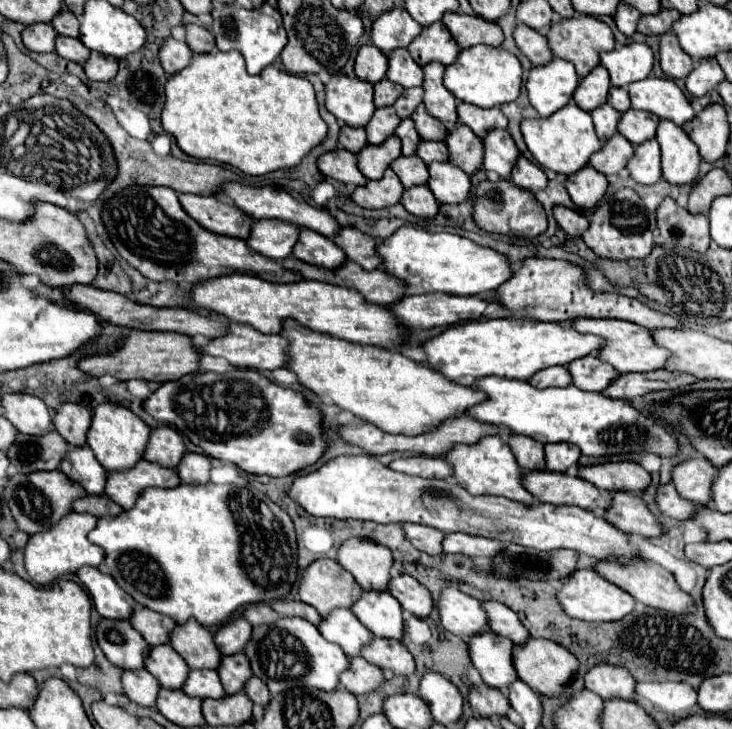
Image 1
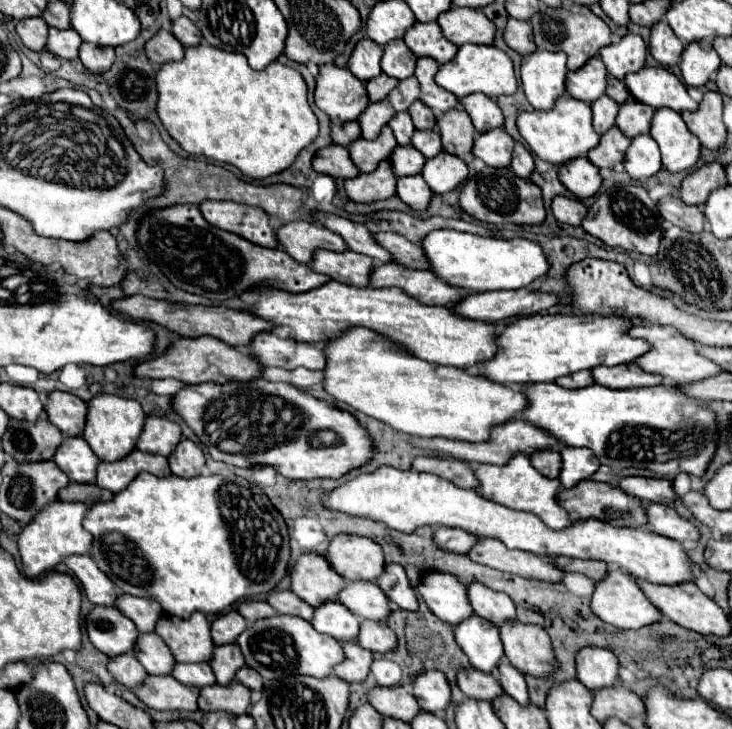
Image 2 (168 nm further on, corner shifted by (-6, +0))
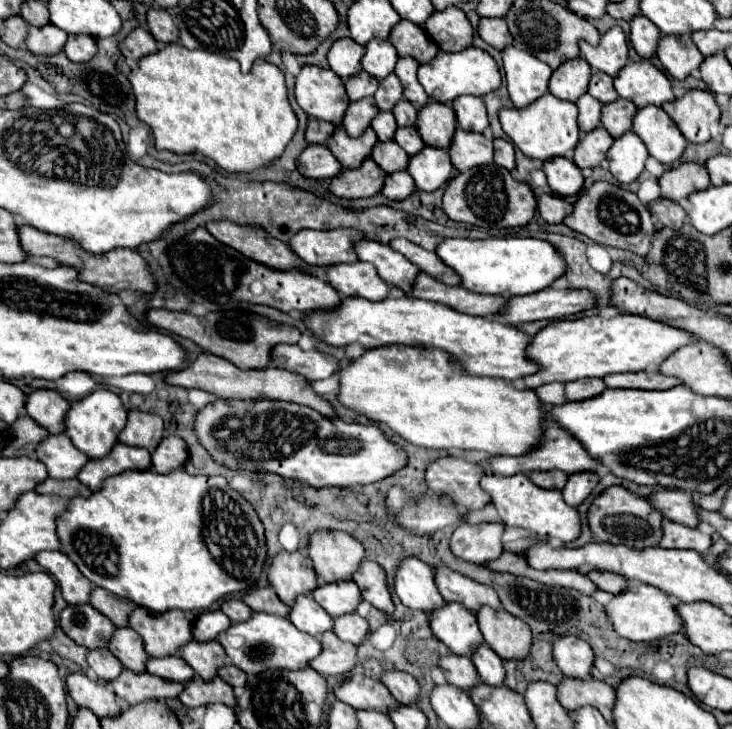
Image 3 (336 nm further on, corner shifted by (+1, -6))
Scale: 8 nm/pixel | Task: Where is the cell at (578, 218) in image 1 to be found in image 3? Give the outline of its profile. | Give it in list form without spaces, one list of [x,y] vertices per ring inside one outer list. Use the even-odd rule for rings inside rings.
[[[542,194],[538,198],[538,212],[546,222],[560,224],[572,212],[572,204],[556,194]]]

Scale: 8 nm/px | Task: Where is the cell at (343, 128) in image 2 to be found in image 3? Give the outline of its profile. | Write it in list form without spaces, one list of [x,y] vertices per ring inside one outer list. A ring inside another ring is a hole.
[[[310,118],[308,126],[306,126],[306,142],[314,142],[314,144],[324,144],[326,138],[334,132],[334,126],[324,122],[324,120],[316,120]]]

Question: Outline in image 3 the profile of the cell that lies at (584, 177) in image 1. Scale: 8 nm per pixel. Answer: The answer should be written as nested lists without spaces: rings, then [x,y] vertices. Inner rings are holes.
[[[556,156],[556,160],[544,162],[544,174],[548,178],[548,184],[554,194],[558,196],[574,196],[582,190],[584,178],[578,166],[574,166],[572,160]]]

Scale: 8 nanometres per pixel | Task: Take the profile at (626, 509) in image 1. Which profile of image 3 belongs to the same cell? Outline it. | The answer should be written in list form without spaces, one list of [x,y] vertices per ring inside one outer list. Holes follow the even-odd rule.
[[[664,520],[664,538],[660,542],[662,548],[690,548],[704,554],[712,546],[712,538],[702,534],[698,528],[680,526],[676,522]]]

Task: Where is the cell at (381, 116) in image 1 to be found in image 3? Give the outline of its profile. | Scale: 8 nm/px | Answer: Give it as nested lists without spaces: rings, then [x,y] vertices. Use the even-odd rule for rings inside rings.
[[[372,96],[364,98],[364,100],[356,100],[356,102],[350,102],[348,106],[348,112],[344,114],[344,128],[350,136],[360,136],[368,126],[370,126],[370,120],[378,114],[378,108],[376,108],[376,102]]]

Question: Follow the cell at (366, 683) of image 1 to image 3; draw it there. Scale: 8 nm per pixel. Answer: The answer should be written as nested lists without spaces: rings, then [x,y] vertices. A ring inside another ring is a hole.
[[[324,632],[320,636],[322,652],[312,660],[312,668],[324,676],[340,676],[354,668],[356,664],[356,646],[342,642],[334,636],[334,632]]]

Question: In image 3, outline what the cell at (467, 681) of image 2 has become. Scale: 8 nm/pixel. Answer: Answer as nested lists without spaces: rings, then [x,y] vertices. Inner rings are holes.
[[[446,654],[438,660],[438,666],[442,668],[446,680],[458,688],[470,690],[472,686],[478,684],[478,672],[472,664],[470,658],[466,656],[454,656],[454,654]]]

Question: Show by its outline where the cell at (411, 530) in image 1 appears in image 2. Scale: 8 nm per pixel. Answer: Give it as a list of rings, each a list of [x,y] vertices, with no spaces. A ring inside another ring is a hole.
[[[441,526],[441,528],[433,530],[433,542],[447,552],[467,554],[471,550],[471,546],[477,542],[477,536],[471,536],[459,528],[443,528]]]

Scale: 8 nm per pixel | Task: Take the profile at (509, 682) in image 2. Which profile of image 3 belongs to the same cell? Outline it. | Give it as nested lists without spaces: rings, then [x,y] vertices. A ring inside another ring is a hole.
[[[480,644],[480,648],[476,648],[476,656],[472,656],[472,662],[474,662],[474,666],[476,666],[482,682],[486,682],[490,686],[500,686],[504,682],[502,660],[486,644]]]

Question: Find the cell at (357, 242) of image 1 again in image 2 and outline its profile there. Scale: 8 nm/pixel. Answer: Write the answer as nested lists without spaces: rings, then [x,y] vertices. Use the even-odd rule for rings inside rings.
[[[377,232],[375,234],[375,242],[379,242],[379,246],[383,246],[395,264],[405,266],[405,268],[421,268],[427,270],[427,260],[423,256],[421,246],[409,242],[407,238],[395,234],[395,232]]]

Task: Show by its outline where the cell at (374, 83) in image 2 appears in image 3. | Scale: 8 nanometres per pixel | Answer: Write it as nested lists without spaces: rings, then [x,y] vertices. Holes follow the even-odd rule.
[[[358,72],[356,76],[350,76],[348,80],[344,80],[344,88],[346,88],[350,100],[360,100],[360,98],[372,96],[376,92],[378,80],[374,76],[370,76],[368,72]]]

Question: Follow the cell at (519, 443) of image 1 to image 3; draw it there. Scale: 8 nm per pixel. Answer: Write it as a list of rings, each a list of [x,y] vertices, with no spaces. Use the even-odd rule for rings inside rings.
[[[550,470],[550,472],[532,472],[530,474],[530,480],[540,486],[540,488],[552,488],[552,490],[562,490],[566,480],[568,480],[568,474],[560,472],[560,470]]]

